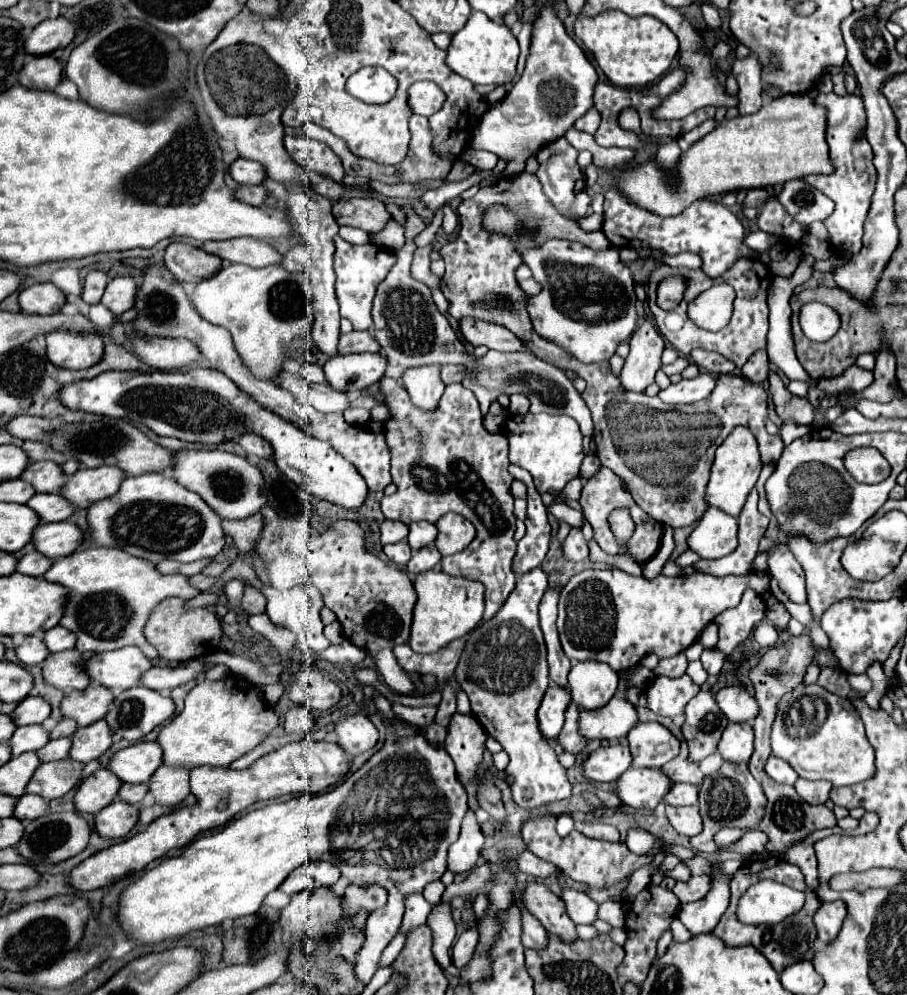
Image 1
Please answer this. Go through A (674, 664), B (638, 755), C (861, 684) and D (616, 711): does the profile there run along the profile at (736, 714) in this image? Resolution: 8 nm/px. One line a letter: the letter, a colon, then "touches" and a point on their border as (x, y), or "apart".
A: apart
B: apart
C: apart
D: apart

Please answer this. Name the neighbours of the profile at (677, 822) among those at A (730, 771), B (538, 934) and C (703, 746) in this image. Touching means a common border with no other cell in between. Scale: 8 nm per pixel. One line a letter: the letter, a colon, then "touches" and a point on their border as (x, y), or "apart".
A: touches (701, 820)
B: apart
C: apart

